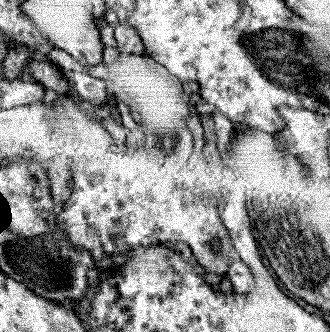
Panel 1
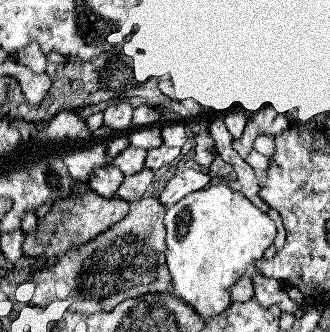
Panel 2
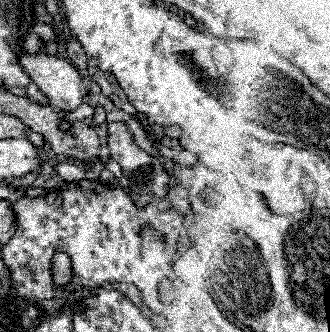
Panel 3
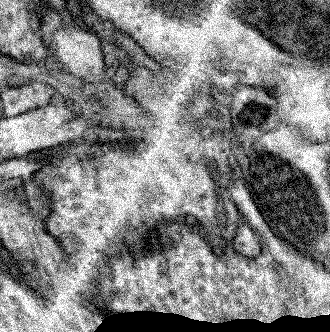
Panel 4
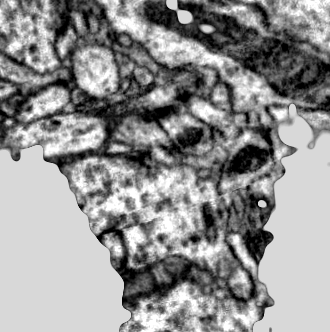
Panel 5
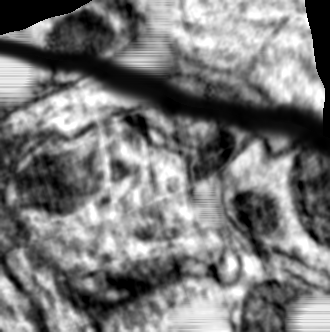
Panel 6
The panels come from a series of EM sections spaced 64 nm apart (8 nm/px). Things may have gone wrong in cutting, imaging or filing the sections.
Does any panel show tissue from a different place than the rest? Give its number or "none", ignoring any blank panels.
2

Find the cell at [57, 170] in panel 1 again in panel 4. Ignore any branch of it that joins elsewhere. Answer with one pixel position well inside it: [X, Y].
[38, 202]

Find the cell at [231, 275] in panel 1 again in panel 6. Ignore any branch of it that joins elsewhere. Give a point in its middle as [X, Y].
[229, 270]

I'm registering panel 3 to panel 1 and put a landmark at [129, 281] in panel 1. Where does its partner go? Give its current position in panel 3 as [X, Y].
[72, 321]

